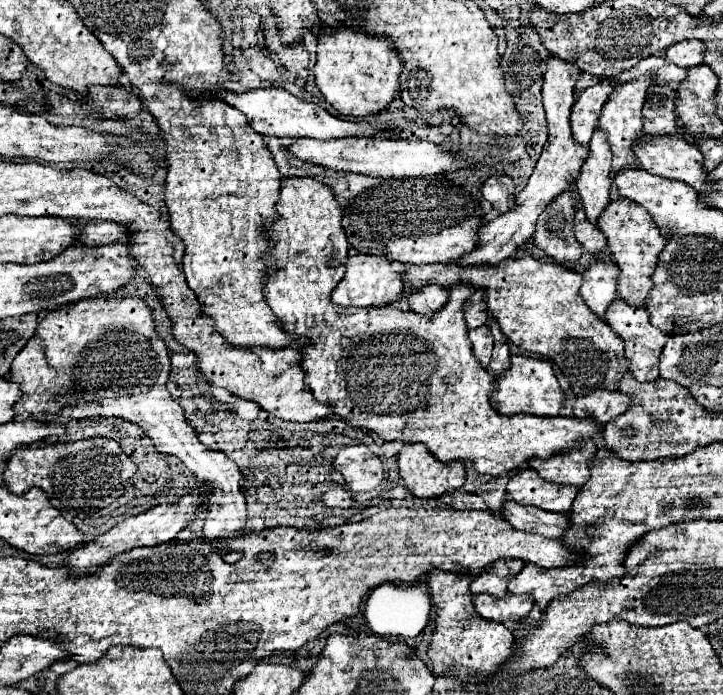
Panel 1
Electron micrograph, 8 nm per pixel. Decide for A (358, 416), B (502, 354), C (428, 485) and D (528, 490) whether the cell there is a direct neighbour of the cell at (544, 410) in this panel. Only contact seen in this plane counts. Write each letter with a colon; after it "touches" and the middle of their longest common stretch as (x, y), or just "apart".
A: touches (514, 414)
B: touches (507, 368)
C: apart
D: apart

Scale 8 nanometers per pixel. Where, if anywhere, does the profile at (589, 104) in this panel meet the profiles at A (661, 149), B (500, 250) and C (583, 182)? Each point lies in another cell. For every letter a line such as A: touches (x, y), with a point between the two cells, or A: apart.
A: apart
B: touches (570, 123)
C: touches (592, 135)

